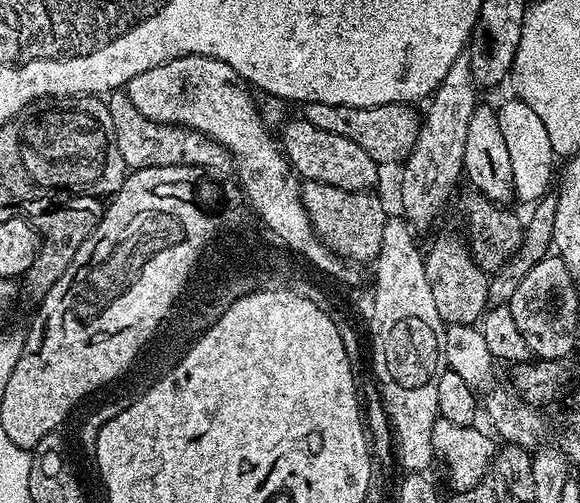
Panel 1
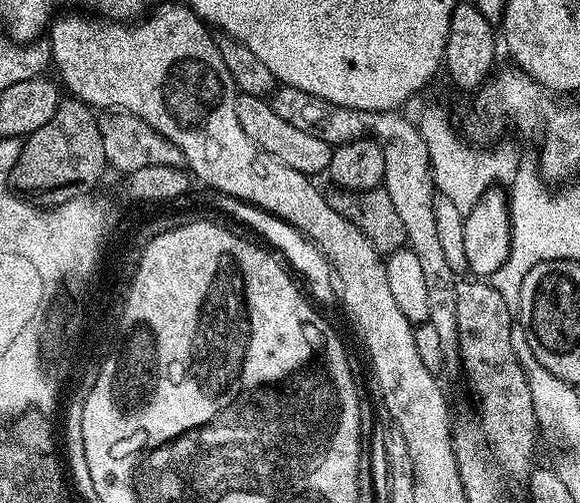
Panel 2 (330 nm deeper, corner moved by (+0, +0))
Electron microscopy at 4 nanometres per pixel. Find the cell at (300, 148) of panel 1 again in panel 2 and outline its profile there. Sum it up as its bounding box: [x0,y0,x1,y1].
[236,95,333,178]

